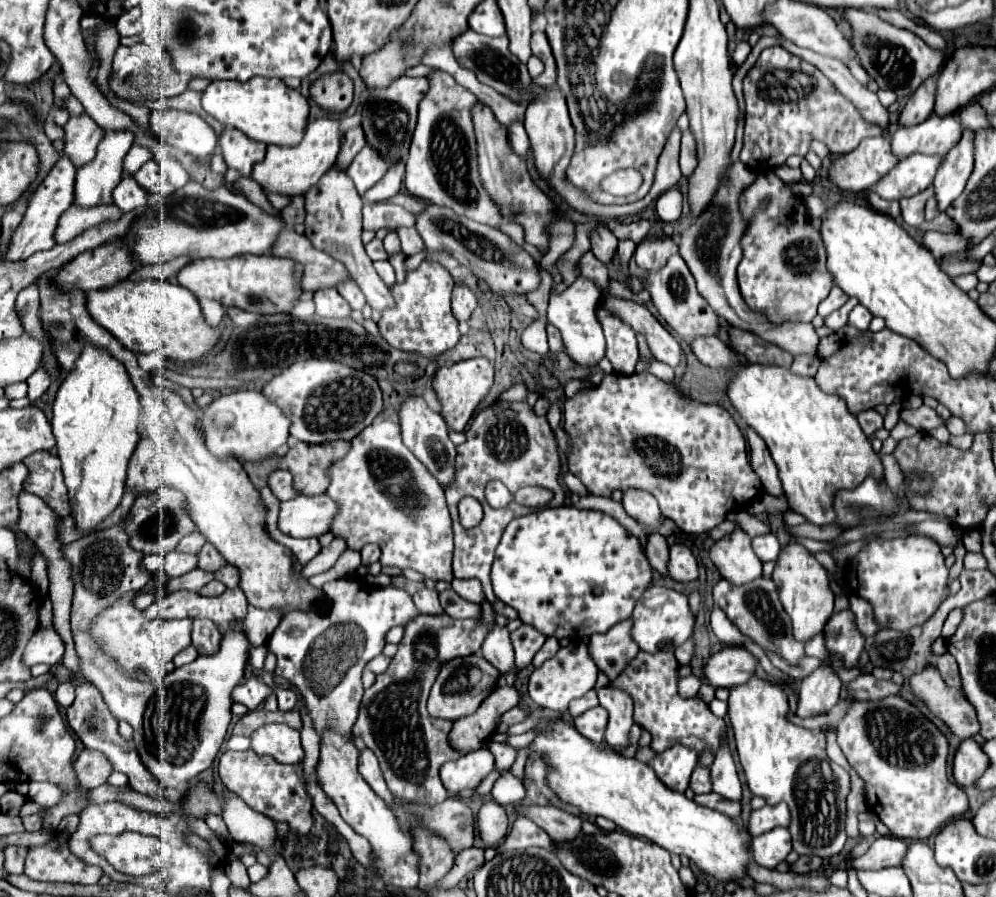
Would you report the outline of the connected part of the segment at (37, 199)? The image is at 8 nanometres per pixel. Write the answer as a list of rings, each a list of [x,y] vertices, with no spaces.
[[[62,155],[58,159],[58,163],[50,169],[50,173],[46,175],[46,179],[40,183],[40,187],[34,191],[34,195],[32,195],[32,199],[28,203],[28,211],[24,213],[22,223],[14,231],[10,249],[6,251],[6,259],[8,261],[28,259],[34,253],[48,251],[50,247],[56,245],[54,231],[58,227],[58,219],[74,203],[74,181],[76,181],[76,165],[70,161],[70,157]]]

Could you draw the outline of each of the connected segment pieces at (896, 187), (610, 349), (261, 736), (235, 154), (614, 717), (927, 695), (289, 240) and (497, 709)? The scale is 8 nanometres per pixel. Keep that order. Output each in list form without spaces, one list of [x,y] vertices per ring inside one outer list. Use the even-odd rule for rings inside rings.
[[[914,153],[902,159],[886,177],[882,177],[872,189],[860,193],[862,199],[870,191],[878,193],[882,199],[904,199],[912,197],[924,189],[928,189],[934,181],[934,175],[938,173],[938,167],[942,165],[940,155],[924,155],[924,153]]]
[[[598,305],[596,315],[604,329],[606,357],[610,359],[614,371],[622,375],[632,375],[634,365],[638,361],[638,345],[634,329],[628,323],[624,323],[620,317],[610,313],[604,305]]]
[[[270,723],[256,729],[250,737],[250,749],[256,755],[270,755],[280,763],[298,763],[304,759],[300,733],[282,723]]]
[[[226,129],[220,137],[222,157],[226,165],[238,171],[242,177],[252,177],[252,169],[266,155],[266,145],[248,139],[238,129]]]
[[[604,687],[598,691],[598,699],[600,705],[610,713],[606,743],[612,747],[626,749],[630,745],[630,729],[634,725],[634,707],[630,695]]]
[[[926,667],[922,673],[910,679],[914,697],[918,697],[936,719],[944,721],[948,729],[960,737],[974,737],[980,731],[974,707],[962,697],[958,689],[948,687],[934,667]]]
[[[286,227],[272,249],[276,257],[288,257],[304,265],[302,289],[318,291],[326,287],[336,287],[350,279],[350,273],[342,263],[338,263],[332,255],[316,249],[304,235],[298,235],[294,229]]]
[[[506,683],[496,685],[496,689],[482,701],[482,707],[474,715],[466,715],[466,719],[454,721],[450,731],[450,743],[460,753],[470,753],[484,747],[484,741],[494,733],[500,723],[502,713],[518,705],[518,691]]]

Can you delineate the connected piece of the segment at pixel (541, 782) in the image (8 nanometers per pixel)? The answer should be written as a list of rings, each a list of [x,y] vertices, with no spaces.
[[[530,761],[526,763],[526,773],[524,773],[524,783],[526,783],[526,803],[536,803],[536,805],[556,805],[568,813],[580,815],[578,809],[564,805],[558,801],[558,797],[550,791],[546,785],[546,775],[548,775],[548,765],[546,761]]]

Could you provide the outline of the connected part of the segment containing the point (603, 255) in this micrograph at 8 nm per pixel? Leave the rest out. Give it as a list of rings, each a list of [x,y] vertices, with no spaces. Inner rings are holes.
[[[596,227],[590,231],[590,243],[592,243],[592,253],[602,261],[602,263],[610,263],[618,239],[612,235],[612,231],[608,231],[606,227]]]

